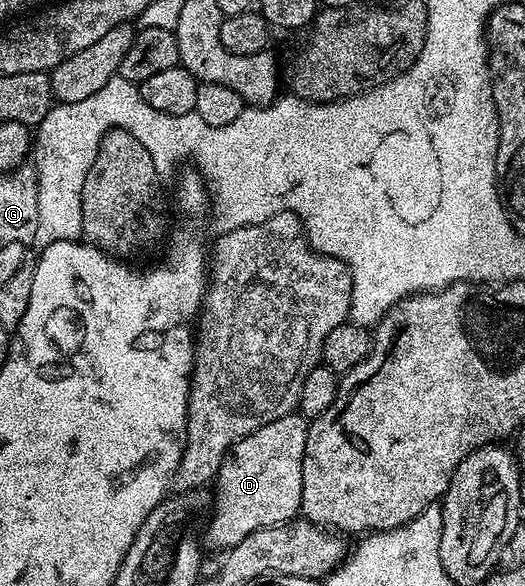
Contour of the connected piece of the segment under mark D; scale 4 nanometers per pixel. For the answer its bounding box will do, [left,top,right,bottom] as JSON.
[206,412,309,548]

